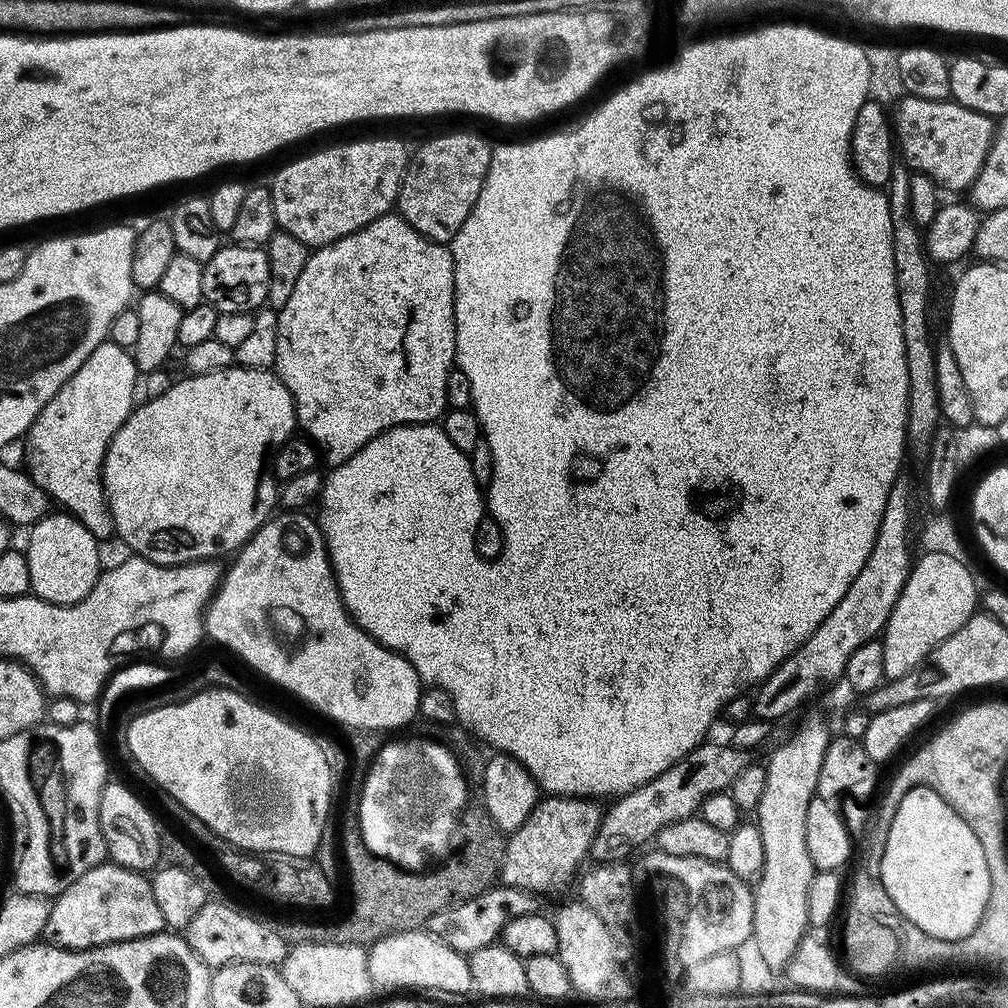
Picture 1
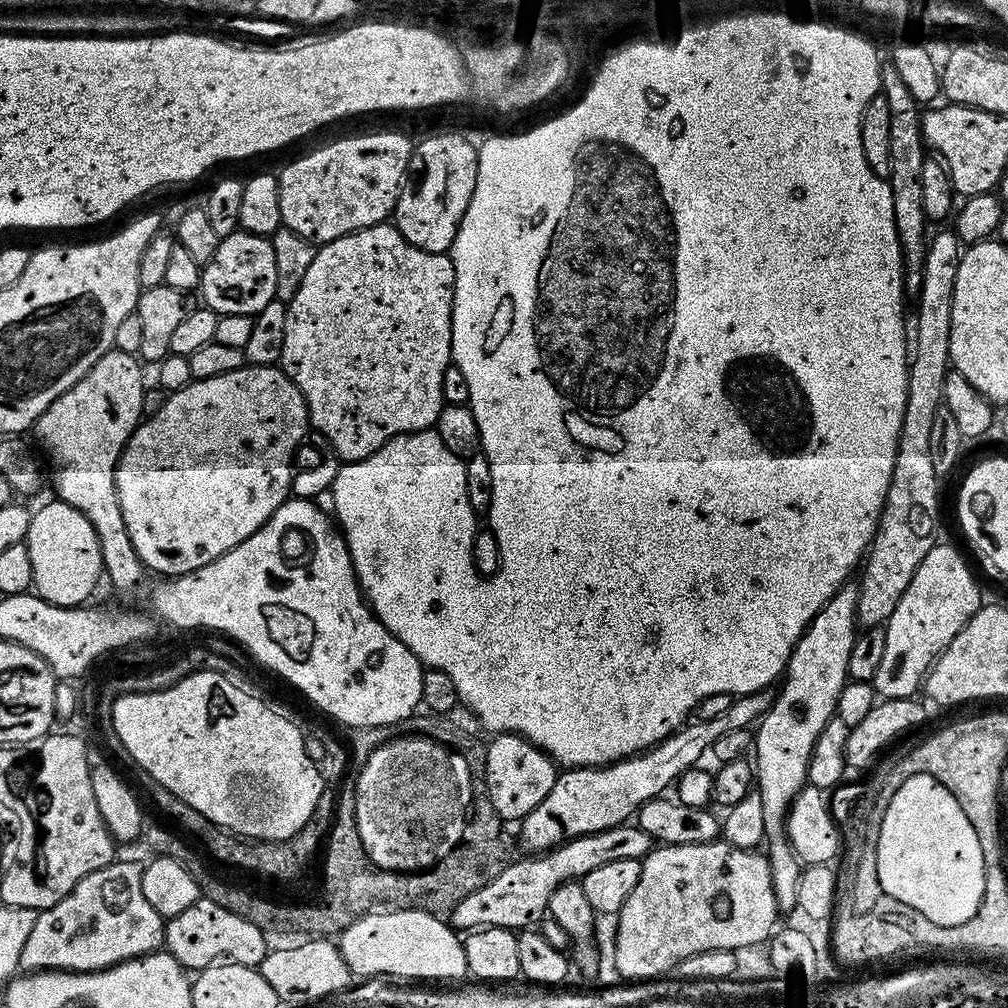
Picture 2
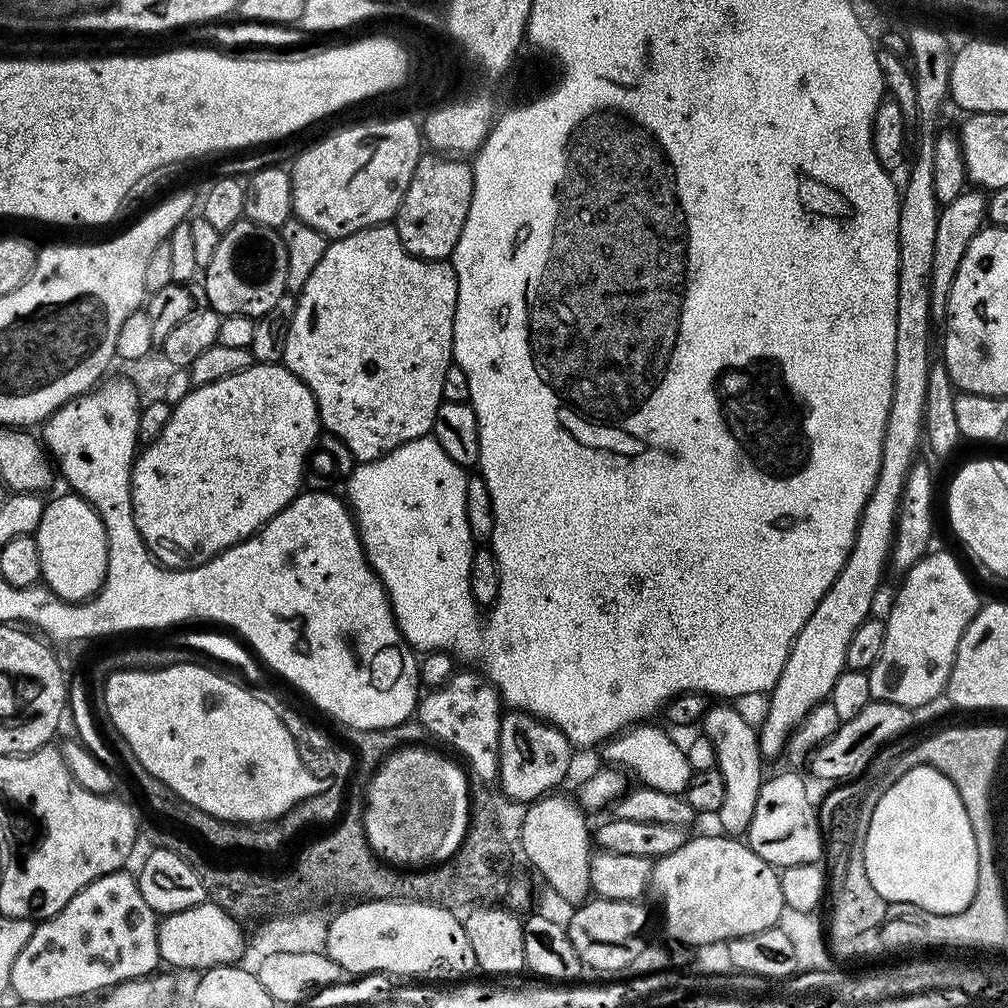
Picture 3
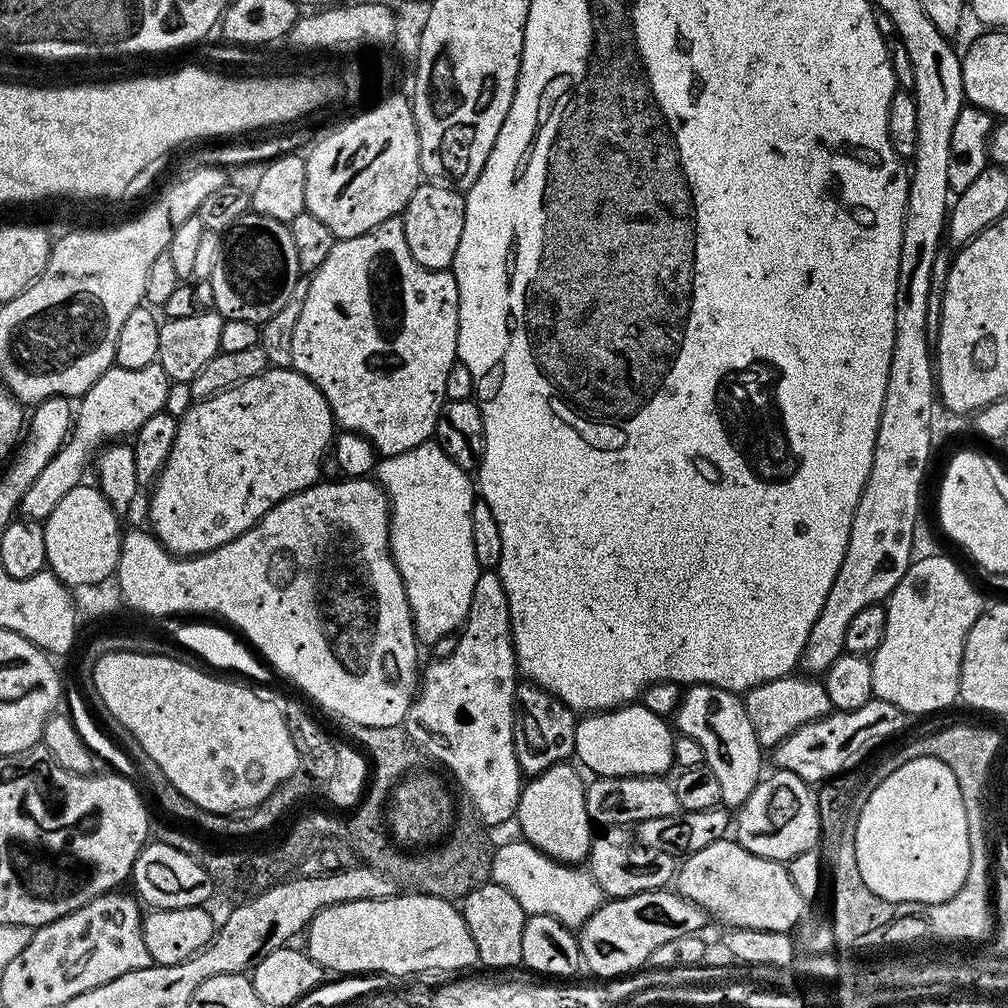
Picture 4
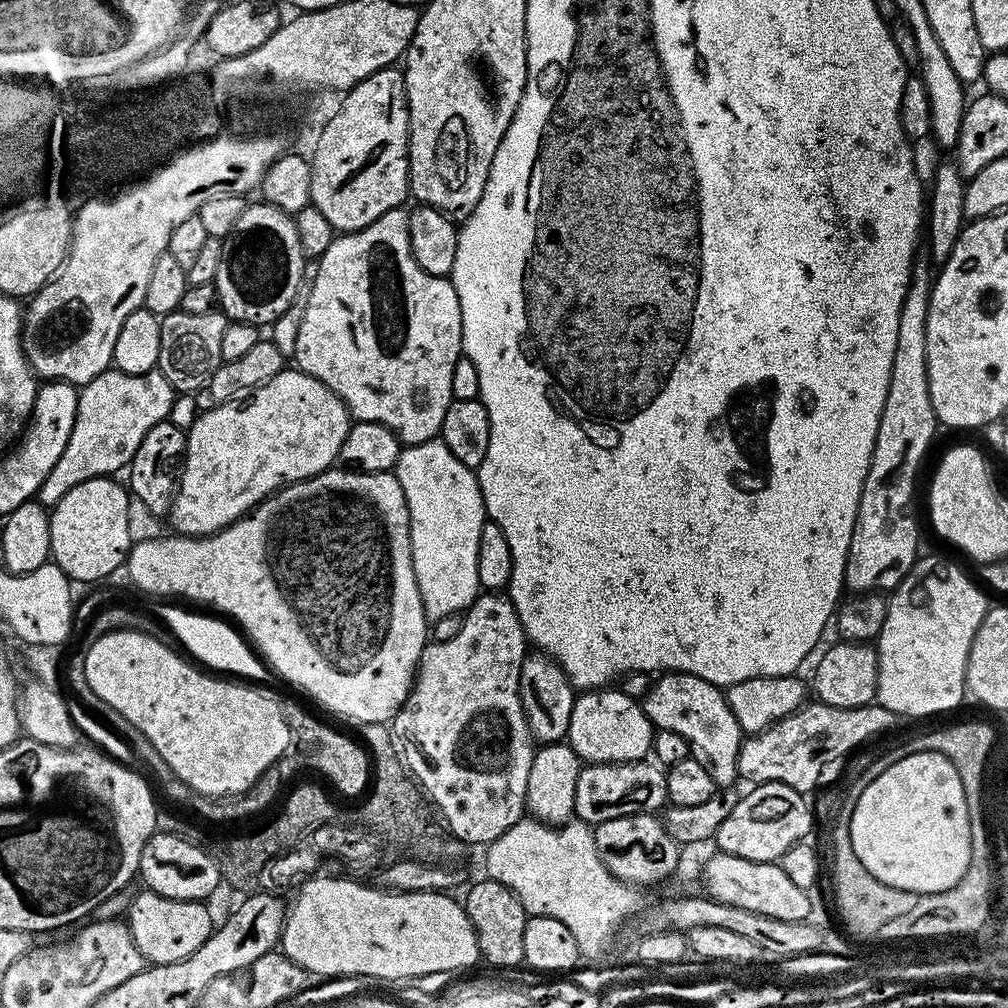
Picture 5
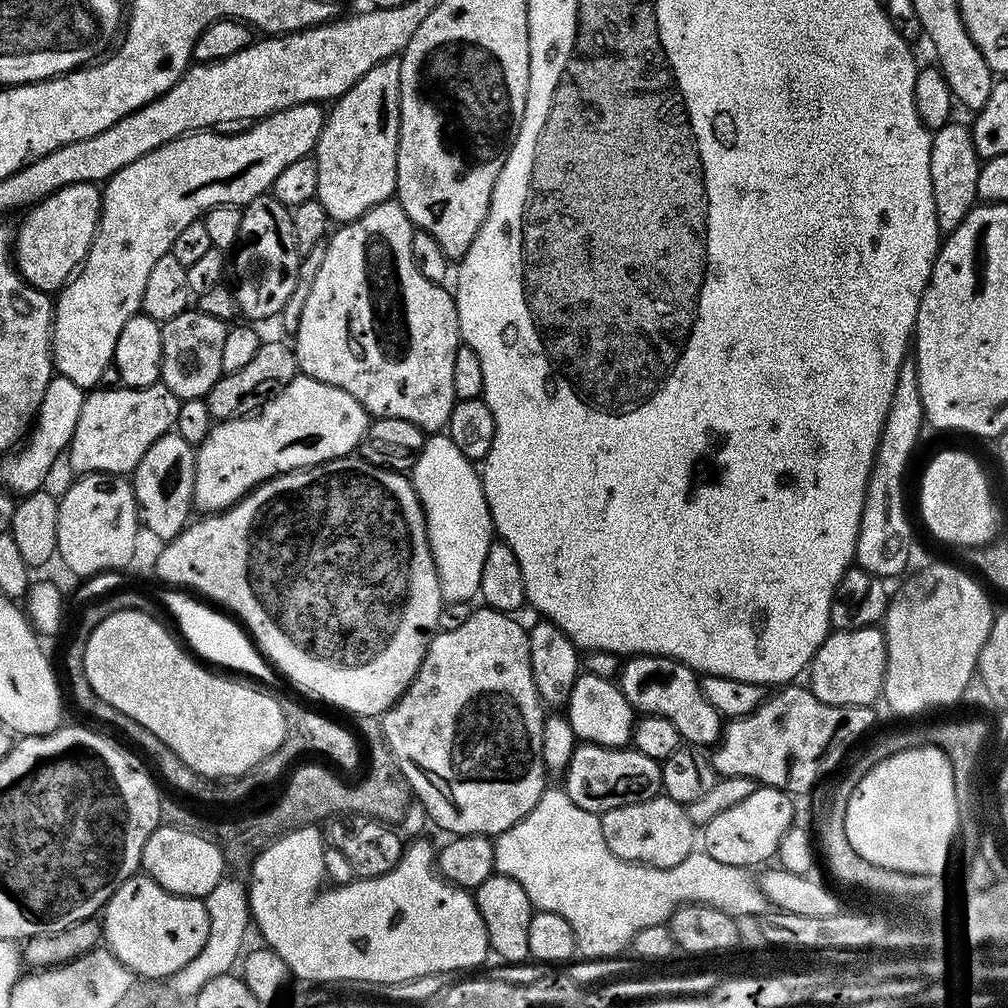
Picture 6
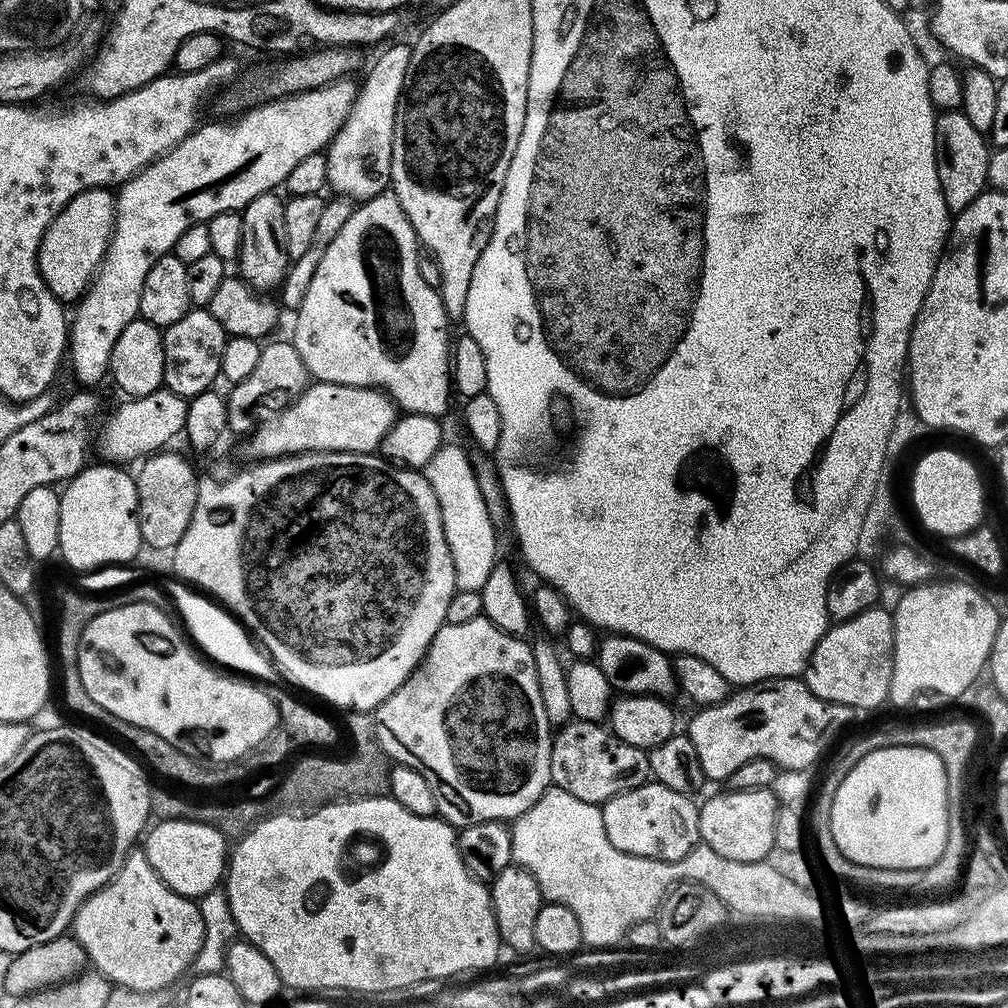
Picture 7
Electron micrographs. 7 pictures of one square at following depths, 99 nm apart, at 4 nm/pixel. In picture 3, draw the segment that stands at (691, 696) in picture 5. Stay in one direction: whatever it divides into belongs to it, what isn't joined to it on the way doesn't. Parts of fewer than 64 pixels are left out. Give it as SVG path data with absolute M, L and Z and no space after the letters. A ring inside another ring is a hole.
M716 702L709 707L702 719L702 732L712 741L714 750L716 751L716 768L722 774L724 785L726 786L726 798L722 798L722 806L718 813L718 819L725 833L728 834L744 834L747 833L752 819L754 818L755 807L758 806L758 794L760 788L765 782L766 771L760 763L762 757L760 755L760 737L754 724L751 724L742 713L736 708L731 708L731 703Z

